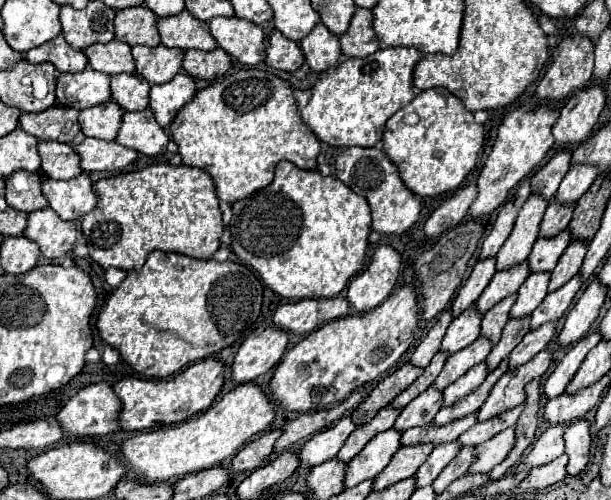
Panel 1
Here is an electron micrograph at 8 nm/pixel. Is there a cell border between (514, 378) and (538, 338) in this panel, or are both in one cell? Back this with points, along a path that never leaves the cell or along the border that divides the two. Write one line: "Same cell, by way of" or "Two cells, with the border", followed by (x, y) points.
Two cells, with the border (509, 368), (515, 368), (523, 363), (528, 363), (531, 359), (535, 358), (537, 353), (548, 348)

